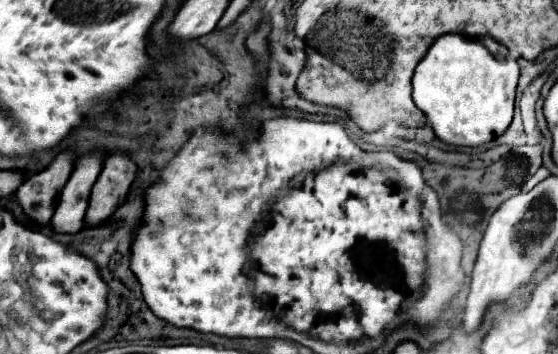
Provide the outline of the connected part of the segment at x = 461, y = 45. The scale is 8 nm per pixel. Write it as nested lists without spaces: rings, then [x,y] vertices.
[[[443,34],[417,64],[413,76],[413,102],[425,112],[427,122],[443,142],[453,146],[481,146],[501,136],[509,128],[513,120],[517,80],[519,64],[509,56],[509,50],[501,42],[491,38],[467,38],[465,34]]]

